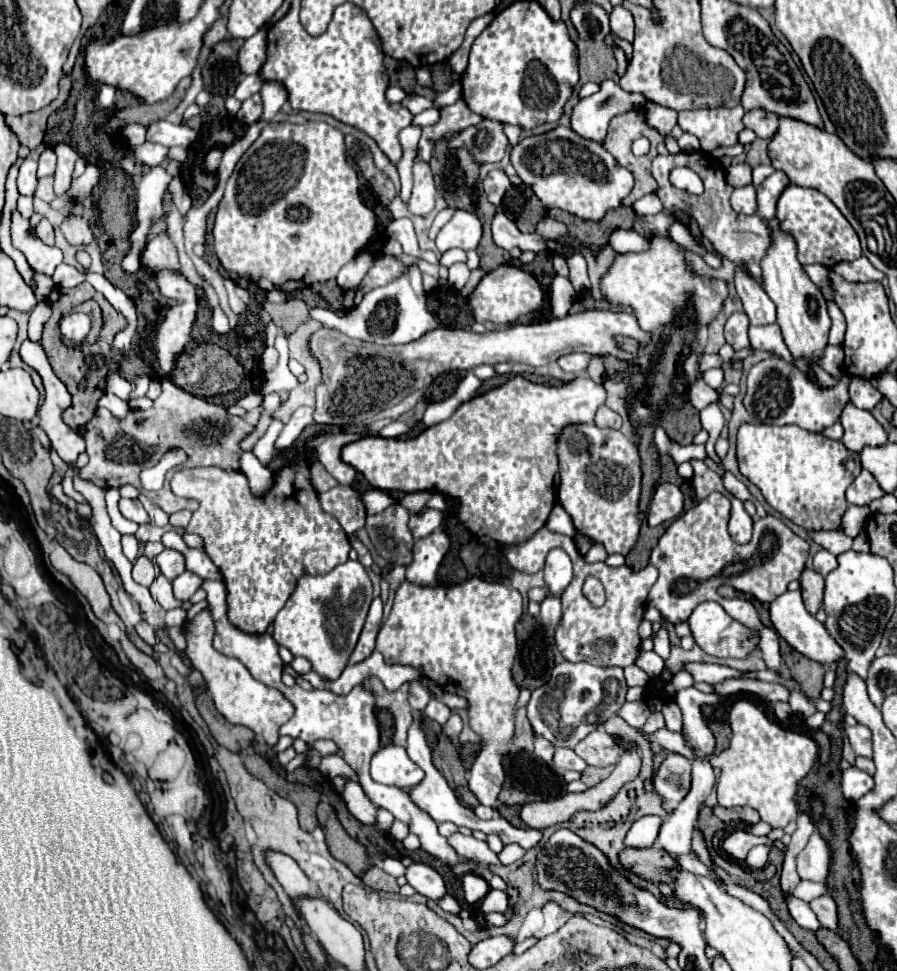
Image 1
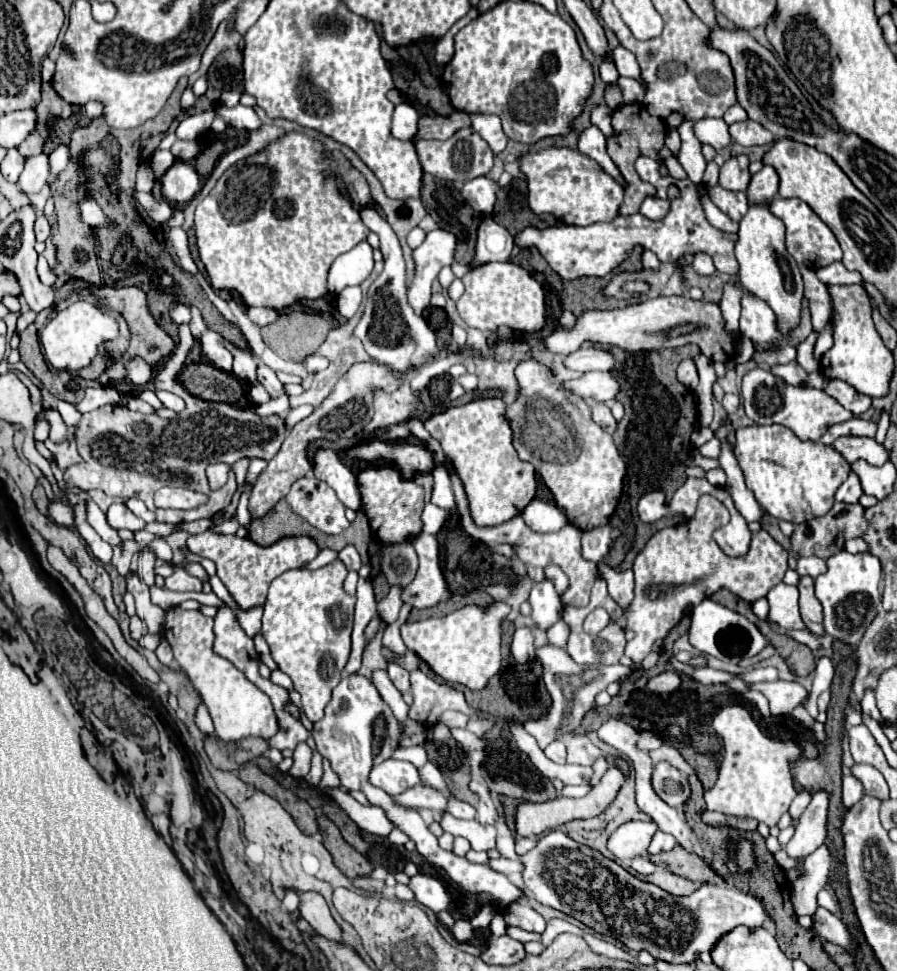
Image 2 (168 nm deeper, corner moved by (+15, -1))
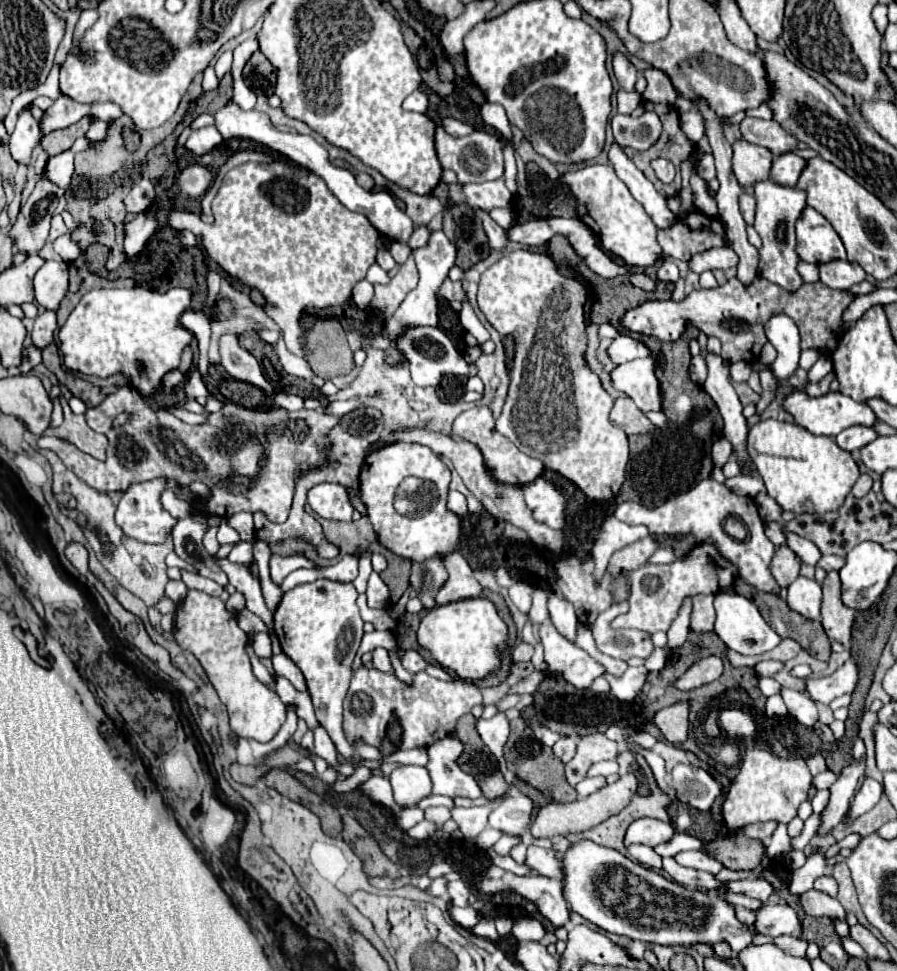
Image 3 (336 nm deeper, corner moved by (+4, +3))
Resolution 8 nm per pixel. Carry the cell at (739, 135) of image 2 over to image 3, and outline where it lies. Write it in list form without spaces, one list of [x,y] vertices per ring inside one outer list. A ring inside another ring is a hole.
[[[744,118],[740,122],[742,138],[758,144],[762,148],[768,148],[772,152],[772,158],[778,158],[782,154],[794,152],[798,140],[786,132],[776,120],[762,120],[762,118]]]

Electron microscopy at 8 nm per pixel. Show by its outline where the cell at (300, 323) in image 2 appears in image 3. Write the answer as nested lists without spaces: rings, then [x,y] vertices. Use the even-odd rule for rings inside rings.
[[[320,320],[308,332],[308,356],[314,364],[314,374],[324,378],[346,376],[356,364],[346,342],[346,332],[338,320]]]

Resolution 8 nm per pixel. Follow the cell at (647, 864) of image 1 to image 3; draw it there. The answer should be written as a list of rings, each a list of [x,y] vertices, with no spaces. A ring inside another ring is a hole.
[[[744,834],[734,838],[716,838],[708,842],[708,852],[716,854],[716,858],[720,858],[720,862],[730,870],[754,870],[766,856],[764,844]]]

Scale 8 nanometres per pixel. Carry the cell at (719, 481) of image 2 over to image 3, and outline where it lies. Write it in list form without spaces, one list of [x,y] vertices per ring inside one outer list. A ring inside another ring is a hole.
[[[738,476],[738,478],[730,478],[730,480],[726,480],[726,486],[730,490],[734,490],[736,494],[742,494],[742,496],[750,498],[754,498],[761,491],[766,491],[760,477]]]

